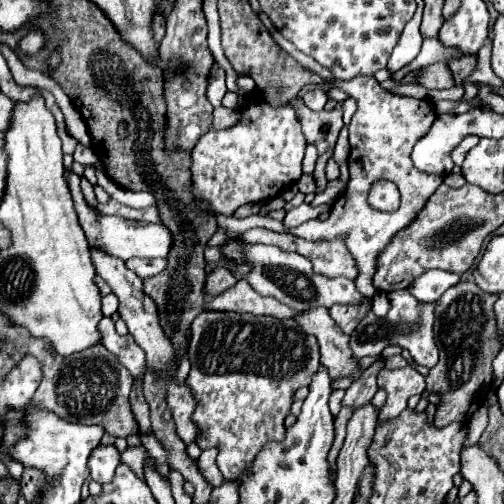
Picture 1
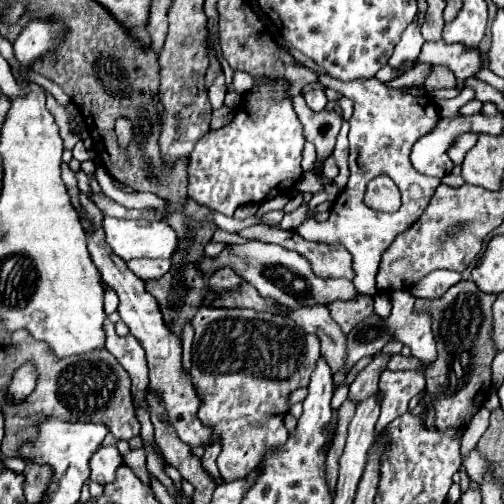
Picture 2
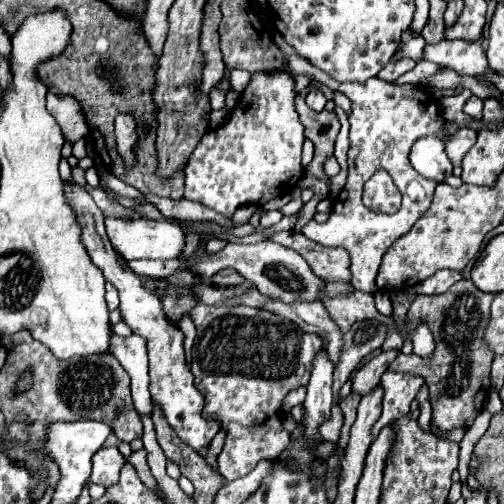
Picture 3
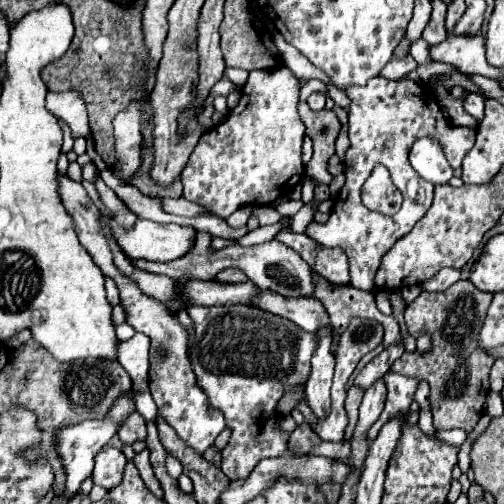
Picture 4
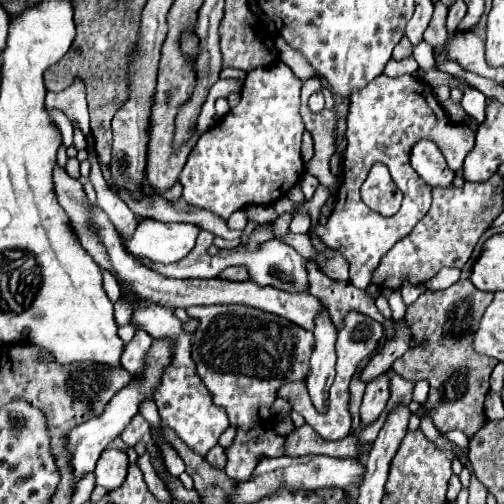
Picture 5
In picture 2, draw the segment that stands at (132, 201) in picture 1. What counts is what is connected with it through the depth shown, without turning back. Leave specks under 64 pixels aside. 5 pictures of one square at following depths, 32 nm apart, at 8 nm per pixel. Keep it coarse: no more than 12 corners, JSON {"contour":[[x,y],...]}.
{"contour":[[104,166],[96,168],[102,192],[126,208],[170,208],[150,192],[126,194],[114,188]]}

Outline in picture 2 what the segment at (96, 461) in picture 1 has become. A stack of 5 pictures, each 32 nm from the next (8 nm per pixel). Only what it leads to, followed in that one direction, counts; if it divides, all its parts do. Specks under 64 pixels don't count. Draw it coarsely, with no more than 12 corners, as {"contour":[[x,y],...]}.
{"contour":[[102,446],[92,456],[90,480],[116,480],[124,464],[116,446]]}

